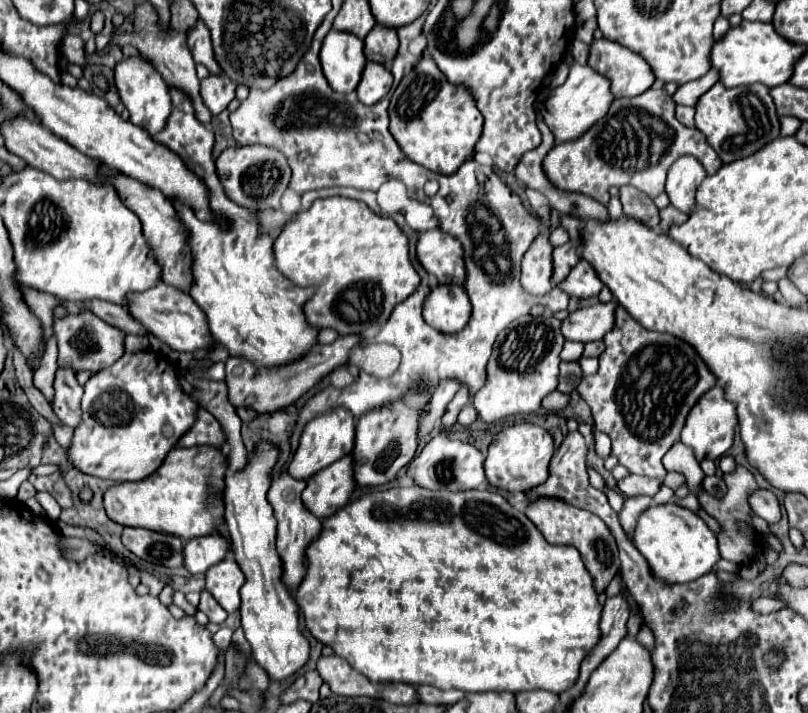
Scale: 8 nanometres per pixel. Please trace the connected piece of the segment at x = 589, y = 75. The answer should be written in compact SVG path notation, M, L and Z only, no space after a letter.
M569 52L565 54L563 62L569 64L567 80L561 86L553 88L549 92L549 96L539 104L539 110L541 110L547 126L555 134L557 142L575 140L581 134L585 134L597 120L601 120L605 116L605 112L609 110L609 104L613 102L613 94L609 90L609 80L605 76L591 70L591 66L587 66L587 64L585 66L577 64Z

